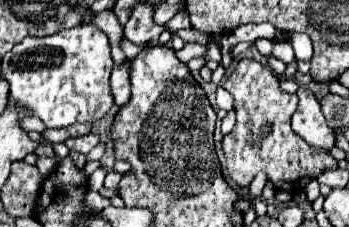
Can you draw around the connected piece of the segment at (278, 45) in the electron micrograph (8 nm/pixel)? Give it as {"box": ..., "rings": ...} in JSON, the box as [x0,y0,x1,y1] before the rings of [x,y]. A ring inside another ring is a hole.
{"box":[272,40,296,64],"rings":[[[278,40],[278,42],[274,42],[272,54],[274,54],[276,58],[280,58],[282,62],[286,62],[286,64],[290,64],[290,62],[294,62],[294,60],[296,60],[292,44],[290,44],[290,42],[286,42],[286,40]]]}

